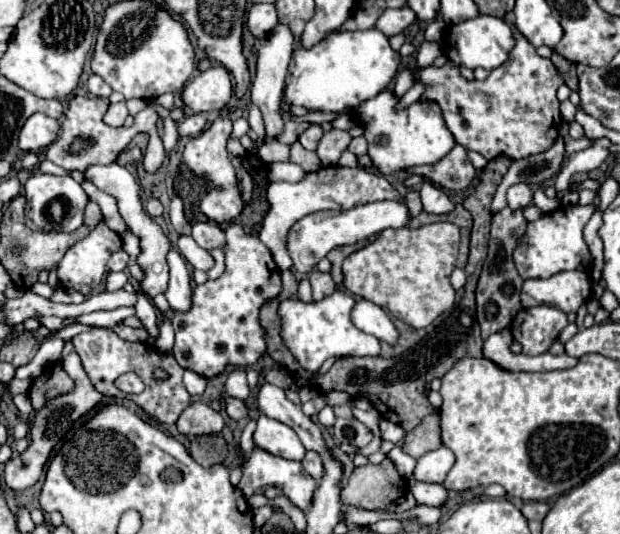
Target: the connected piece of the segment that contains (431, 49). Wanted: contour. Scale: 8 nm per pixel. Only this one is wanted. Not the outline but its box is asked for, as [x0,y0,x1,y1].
[417,43,441,69]

